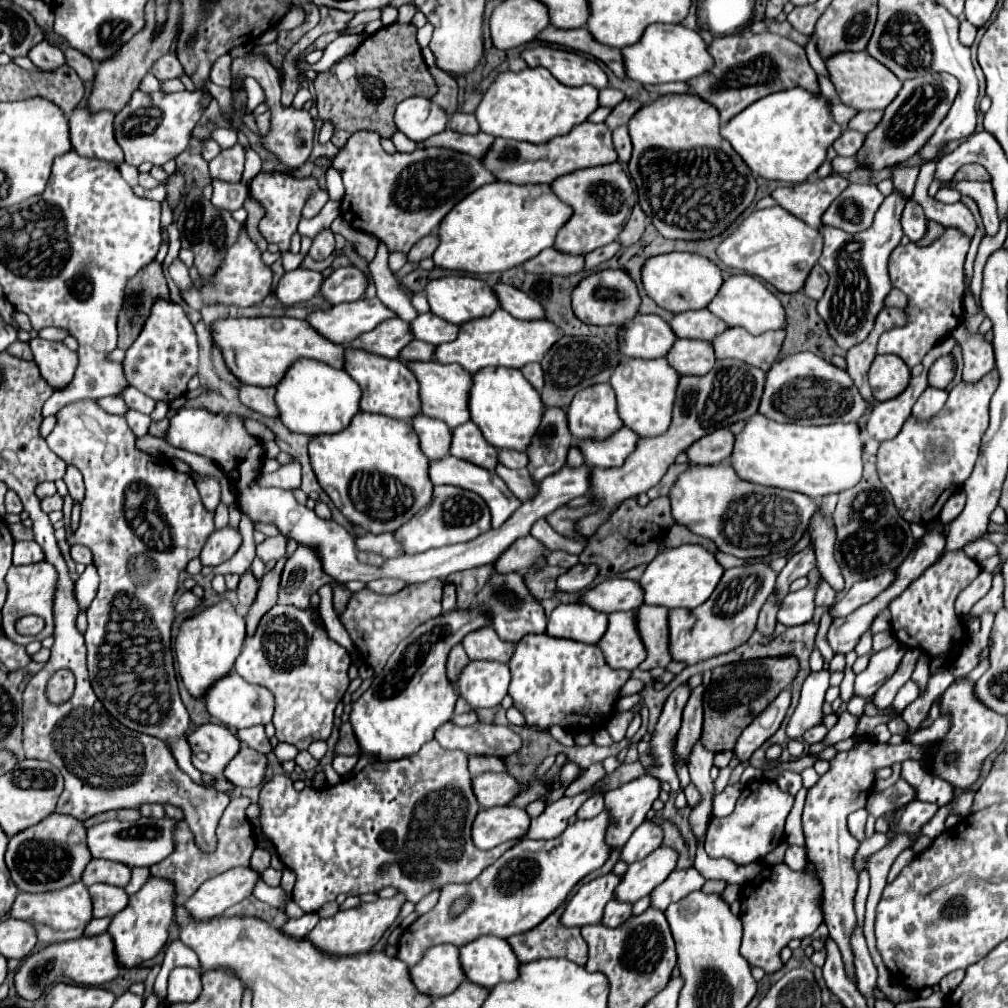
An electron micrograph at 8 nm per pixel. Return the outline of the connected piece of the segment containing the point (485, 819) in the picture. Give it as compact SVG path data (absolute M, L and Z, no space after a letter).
M515 805L491 807L487 811L481 809L471 829L473 845L477 845L477 849L493 849L509 839L525 835L529 821L531 817L527 815L527 811Z

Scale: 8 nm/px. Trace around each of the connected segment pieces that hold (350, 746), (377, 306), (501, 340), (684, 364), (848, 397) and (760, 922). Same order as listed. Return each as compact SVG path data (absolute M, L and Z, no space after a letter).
M343 723L339 727L339 739L337 739L337 745L335 745L335 755L337 753L349 753L349 755L355 755L359 753L359 745L357 745L357 739L353 735L353 729L351 729L351 723Z
M373 297L341 303L325 311L315 311L309 315L307 321L329 341L349 345L359 333L371 331L381 321L391 317L397 317L397 313L385 307L379 297Z
M497 309L489 317L467 321L459 327L459 335L455 341L437 345L433 359L439 363L457 363L471 375L485 367L515 367L521 369L531 361L541 361L541 357L549 351L549 347L557 341L555 325L549 319L541 321L521 321L513 315L505 313L505 309Z
M677 339L667 353L667 361L679 375L705 375L713 369L717 359L711 343Z
M809 351L789 355L769 369L759 405L759 413L765 413L769 419L795 425L829 425L837 421L857 423L867 411L869 403L853 385L849 373Z
M785 863L763 867L761 873L743 885L741 893L741 921L743 921L743 943L741 955L749 965L761 967L765 973L775 973L783 967L781 949L791 939L809 937L821 923L823 913L819 909L821 885L817 877L803 871L791 871Z

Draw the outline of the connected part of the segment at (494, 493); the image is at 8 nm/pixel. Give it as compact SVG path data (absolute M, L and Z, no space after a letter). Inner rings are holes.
M447 455L445 459L439 459L439 461L431 461L431 465L429 465L429 477L431 477L433 485L455 485L455 487L461 487L461 489L467 489L467 491L473 491L473 493L481 495L485 499L485 503L489 505L489 509L491 509L491 517L493 517L491 525L495 529L501 523L505 523L507 517L513 515L521 507L521 501L517 497L513 497L513 493L509 493L509 487L505 485L505 481L501 481L497 477L495 471L479 469L477 465L467 463L463 459L457 459L453 455Z

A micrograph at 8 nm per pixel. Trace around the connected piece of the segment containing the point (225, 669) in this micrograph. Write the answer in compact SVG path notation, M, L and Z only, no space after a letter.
M221 599L219 603L205 607L197 615L183 619L177 639L175 639L175 653L179 663L179 675L187 687L187 691L201 699L205 689L209 689L219 677L233 671L233 663L241 653L241 645L245 641L245 619L235 611L235 607Z

